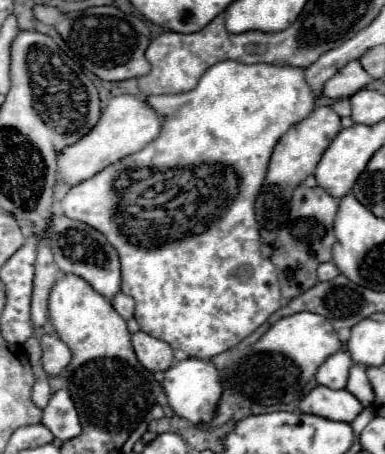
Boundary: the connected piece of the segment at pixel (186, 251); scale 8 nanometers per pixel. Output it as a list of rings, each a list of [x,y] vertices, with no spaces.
[[[222,61],[210,67],[192,91],[178,93],[178,95],[150,95],[146,97],[146,103],[160,117],[160,123],[162,123],[160,135],[152,143],[148,143],[142,151],[132,153],[120,159],[118,163],[112,163],[110,167],[96,173],[92,179],[86,179],[84,183],[78,183],[76,187],[72,187],[62,201],[62,209],[70,219],[88,223],[90,227],[98,229],[118,251],[120,265],[122,265],[122,293],[130,295],[136,301],[134,317],[140,323],[140,329],[156,339],[166,341],[172,349],[184,349],[184,353],[188,353],[190,357],[210,359],[238,345],[244,337],[256,331],[274,311],[282,307],[276,267],[268,259],[262,259],[260,255],[260,233],[258,233],[258,223],[254,217],[254,201],[264,183],[268,159],[272,155],[274,145],[292,125],[300,123],[304,117],[310,115],[310,111],[314,109],[314,97],[310,87],[304,81],[304,69],[274,67],[274,65],[262,65],[262,63],[244,65],[238,61]]]

